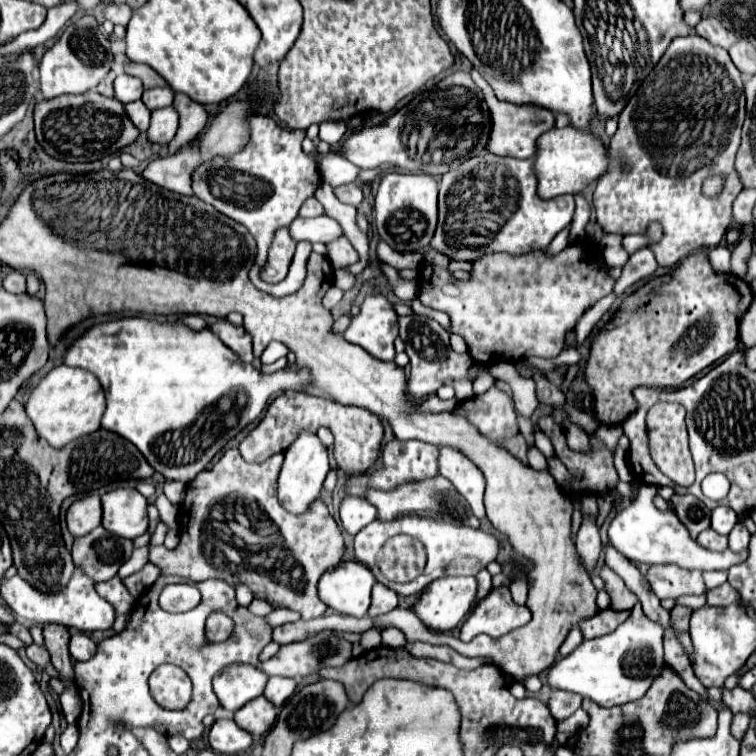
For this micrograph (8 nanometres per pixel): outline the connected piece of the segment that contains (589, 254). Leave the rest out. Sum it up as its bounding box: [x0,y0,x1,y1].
[417,244,615,364]

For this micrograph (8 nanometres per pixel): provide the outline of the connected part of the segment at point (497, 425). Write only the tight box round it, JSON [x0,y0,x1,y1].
[453,386,519,444]

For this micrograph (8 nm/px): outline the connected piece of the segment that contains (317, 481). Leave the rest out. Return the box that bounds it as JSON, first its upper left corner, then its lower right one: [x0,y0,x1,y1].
[279,432,329,514]

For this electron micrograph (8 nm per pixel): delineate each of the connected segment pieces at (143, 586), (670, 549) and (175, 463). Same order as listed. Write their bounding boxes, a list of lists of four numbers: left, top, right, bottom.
[[123,564,159,598],[609,484,747,570],[63,318,313,482]]

